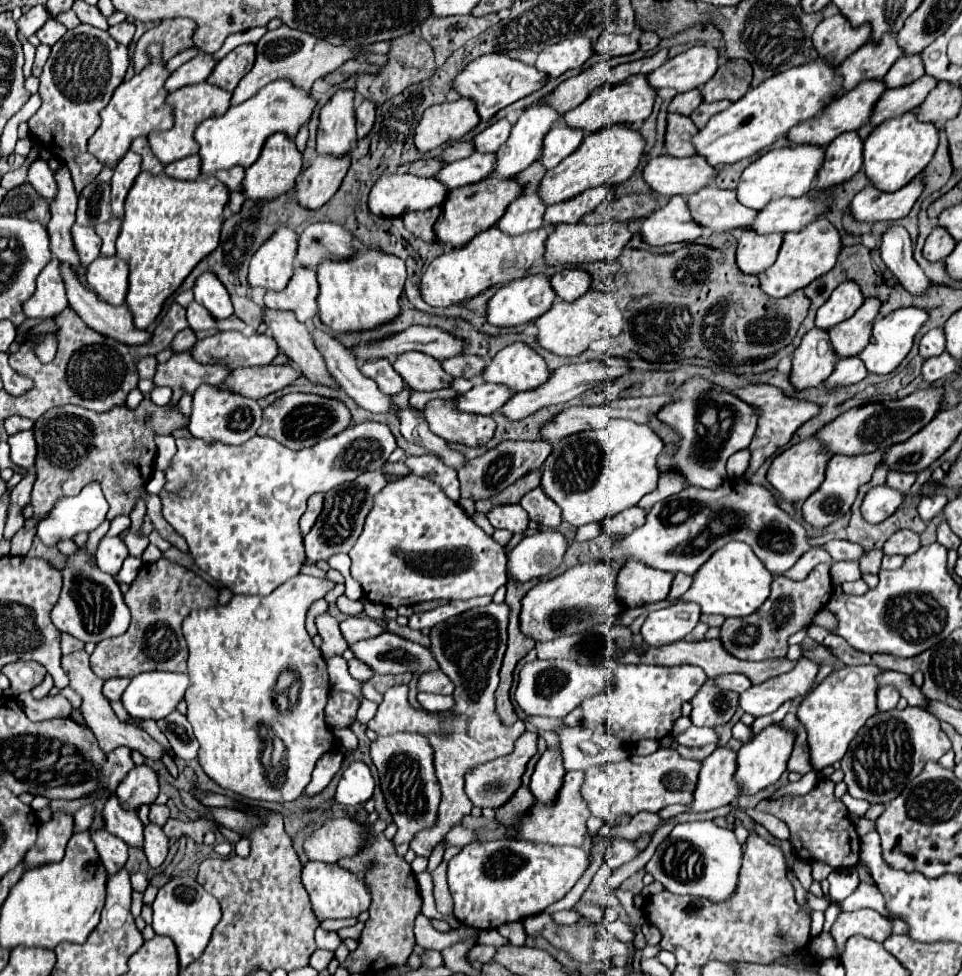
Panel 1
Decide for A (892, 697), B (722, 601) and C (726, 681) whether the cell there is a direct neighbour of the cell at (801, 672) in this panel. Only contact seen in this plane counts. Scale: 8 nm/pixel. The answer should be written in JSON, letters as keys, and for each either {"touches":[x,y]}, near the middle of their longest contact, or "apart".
{"A":"apart","B":"apart","C":{"touches":[745,689]}}

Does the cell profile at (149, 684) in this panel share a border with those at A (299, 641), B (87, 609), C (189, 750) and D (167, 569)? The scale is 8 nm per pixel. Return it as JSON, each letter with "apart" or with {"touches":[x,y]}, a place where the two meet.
{"A":{"touches":[188,686]},"B":"apart","C":{"touches":[167,715]},"D":{"touches":[158,671]}}

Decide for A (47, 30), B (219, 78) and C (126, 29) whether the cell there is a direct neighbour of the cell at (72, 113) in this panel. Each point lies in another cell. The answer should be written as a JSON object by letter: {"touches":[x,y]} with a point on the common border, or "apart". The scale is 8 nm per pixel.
{"A":{"touches":[59,39]},"B":"apart","C":{"touches":[115,40]}}

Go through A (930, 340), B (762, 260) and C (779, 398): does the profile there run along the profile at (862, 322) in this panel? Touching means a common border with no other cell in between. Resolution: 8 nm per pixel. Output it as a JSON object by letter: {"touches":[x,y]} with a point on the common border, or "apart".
{"A":"apart","B":"apart","C":"apart"}

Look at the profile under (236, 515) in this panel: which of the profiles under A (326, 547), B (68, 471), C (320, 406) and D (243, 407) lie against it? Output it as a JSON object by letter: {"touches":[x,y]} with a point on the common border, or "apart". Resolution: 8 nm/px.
{"A":{"touches":[353,480]},"B":{"touches":[170,524]},"C":{"touches":[302,448]},"D":{"touches":[223,443]}}

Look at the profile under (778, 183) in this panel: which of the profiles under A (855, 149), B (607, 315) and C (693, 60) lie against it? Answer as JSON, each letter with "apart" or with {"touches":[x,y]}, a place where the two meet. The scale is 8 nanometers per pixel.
{"A":{"touches":[819,167]},"B":"apart","C":"apart"}

